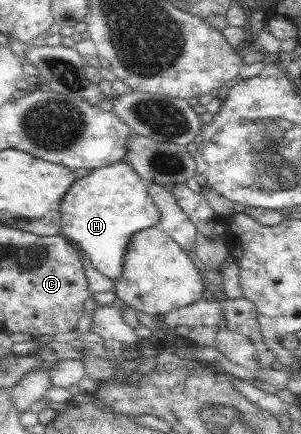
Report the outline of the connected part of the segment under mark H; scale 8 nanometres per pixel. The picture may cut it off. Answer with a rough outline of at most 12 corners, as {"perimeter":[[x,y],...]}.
{"perimeter":[[126,163],[61,200],[60,234],[114,284],[159,209]]}

